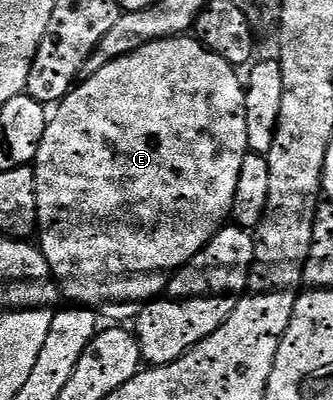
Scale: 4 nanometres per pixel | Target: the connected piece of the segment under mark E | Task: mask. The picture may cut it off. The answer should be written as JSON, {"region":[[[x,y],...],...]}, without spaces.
{"region":[[[192,35],[172,36],[151,42],[123,58],[115,58],[115,62],[107,62],[103,70],[93,76],[85,76],[52,109],[45,126],[43,142],[39,142],[39,150],[31,167],[37,187],[37,227],[41,236],[39,247],[49,264],[60,295],[69,299],[66,301],[82,308],[92,308],[104,319],[106,316],[109,322],[132,321],[144,305],[165,291],[174,271],[188,264],[191,258],[195,258],[195,254],[199,254],[199,250],[206,248],[209,239],[221,231],[230,219],[239,170],[243,166],[243,158],[249,152],[245,86],[242,77],[237,77],[237,72],[234,65],[219,58],[219,54],[209,48],[204,48]]]}

